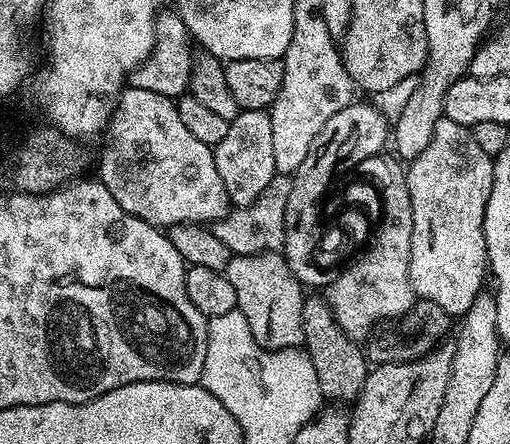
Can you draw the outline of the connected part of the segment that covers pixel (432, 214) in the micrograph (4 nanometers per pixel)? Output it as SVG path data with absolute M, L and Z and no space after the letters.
M443 117L438 121L436 128L432 132L432 144L428 144L428 148L424 148L424 152L420 152L420 156L416 156L413 162L406 166L406 183L408 184L408 196L412 200L412 256L410 257L410 283L414 289L414 293L421 299L421 301L423 298L424 301L431 302L434 306L439 306L439 308L446 314L455 314L455 316L464 315L472 308L476 296L483 293L484 286L482 286L482 281L487 281L488 278L486 241L484 240L484 220L486 219L488 196L492 192L492 184L494 183L494 159L486 155L480 148L480 144L476 144L476 136L471 127L461 126L460 124L456 124L456 120L448 120Z

